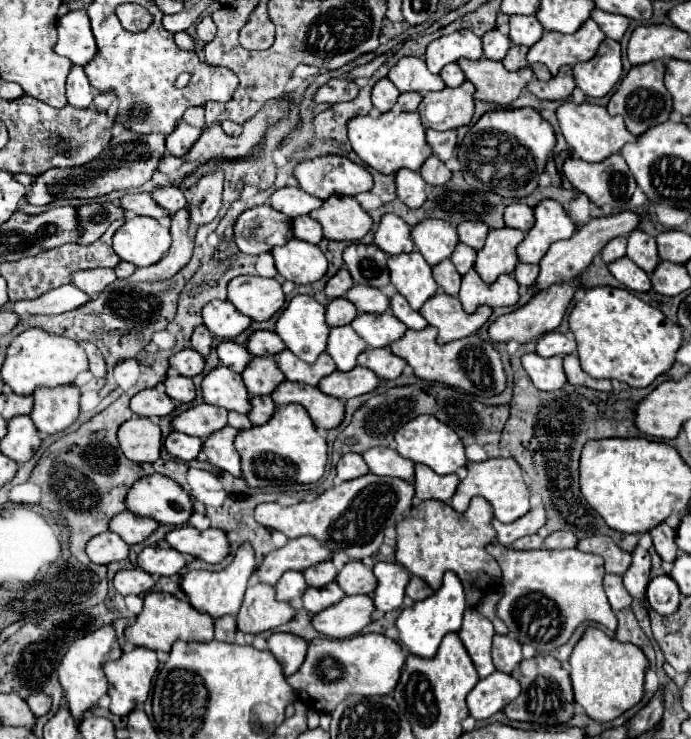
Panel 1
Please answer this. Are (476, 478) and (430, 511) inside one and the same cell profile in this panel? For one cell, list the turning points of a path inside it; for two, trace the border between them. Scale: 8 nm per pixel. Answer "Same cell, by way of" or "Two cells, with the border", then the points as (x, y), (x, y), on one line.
Two cells, with the border (449, 503), (450, 506), (454, 508), (456, 512), (464, 513), (469, 508), (469, 503), (472, 501), (472, 498), (485, 498), (493, 506), (495, 519)

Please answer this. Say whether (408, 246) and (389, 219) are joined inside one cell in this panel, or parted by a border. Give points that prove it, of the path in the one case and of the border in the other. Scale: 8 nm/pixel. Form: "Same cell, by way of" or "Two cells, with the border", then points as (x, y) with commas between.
Same cell, by way of (403, 241)

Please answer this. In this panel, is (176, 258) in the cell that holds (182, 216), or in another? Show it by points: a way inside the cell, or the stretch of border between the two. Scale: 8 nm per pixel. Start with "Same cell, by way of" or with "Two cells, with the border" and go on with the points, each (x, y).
Same cell, by way of (183, 237)

